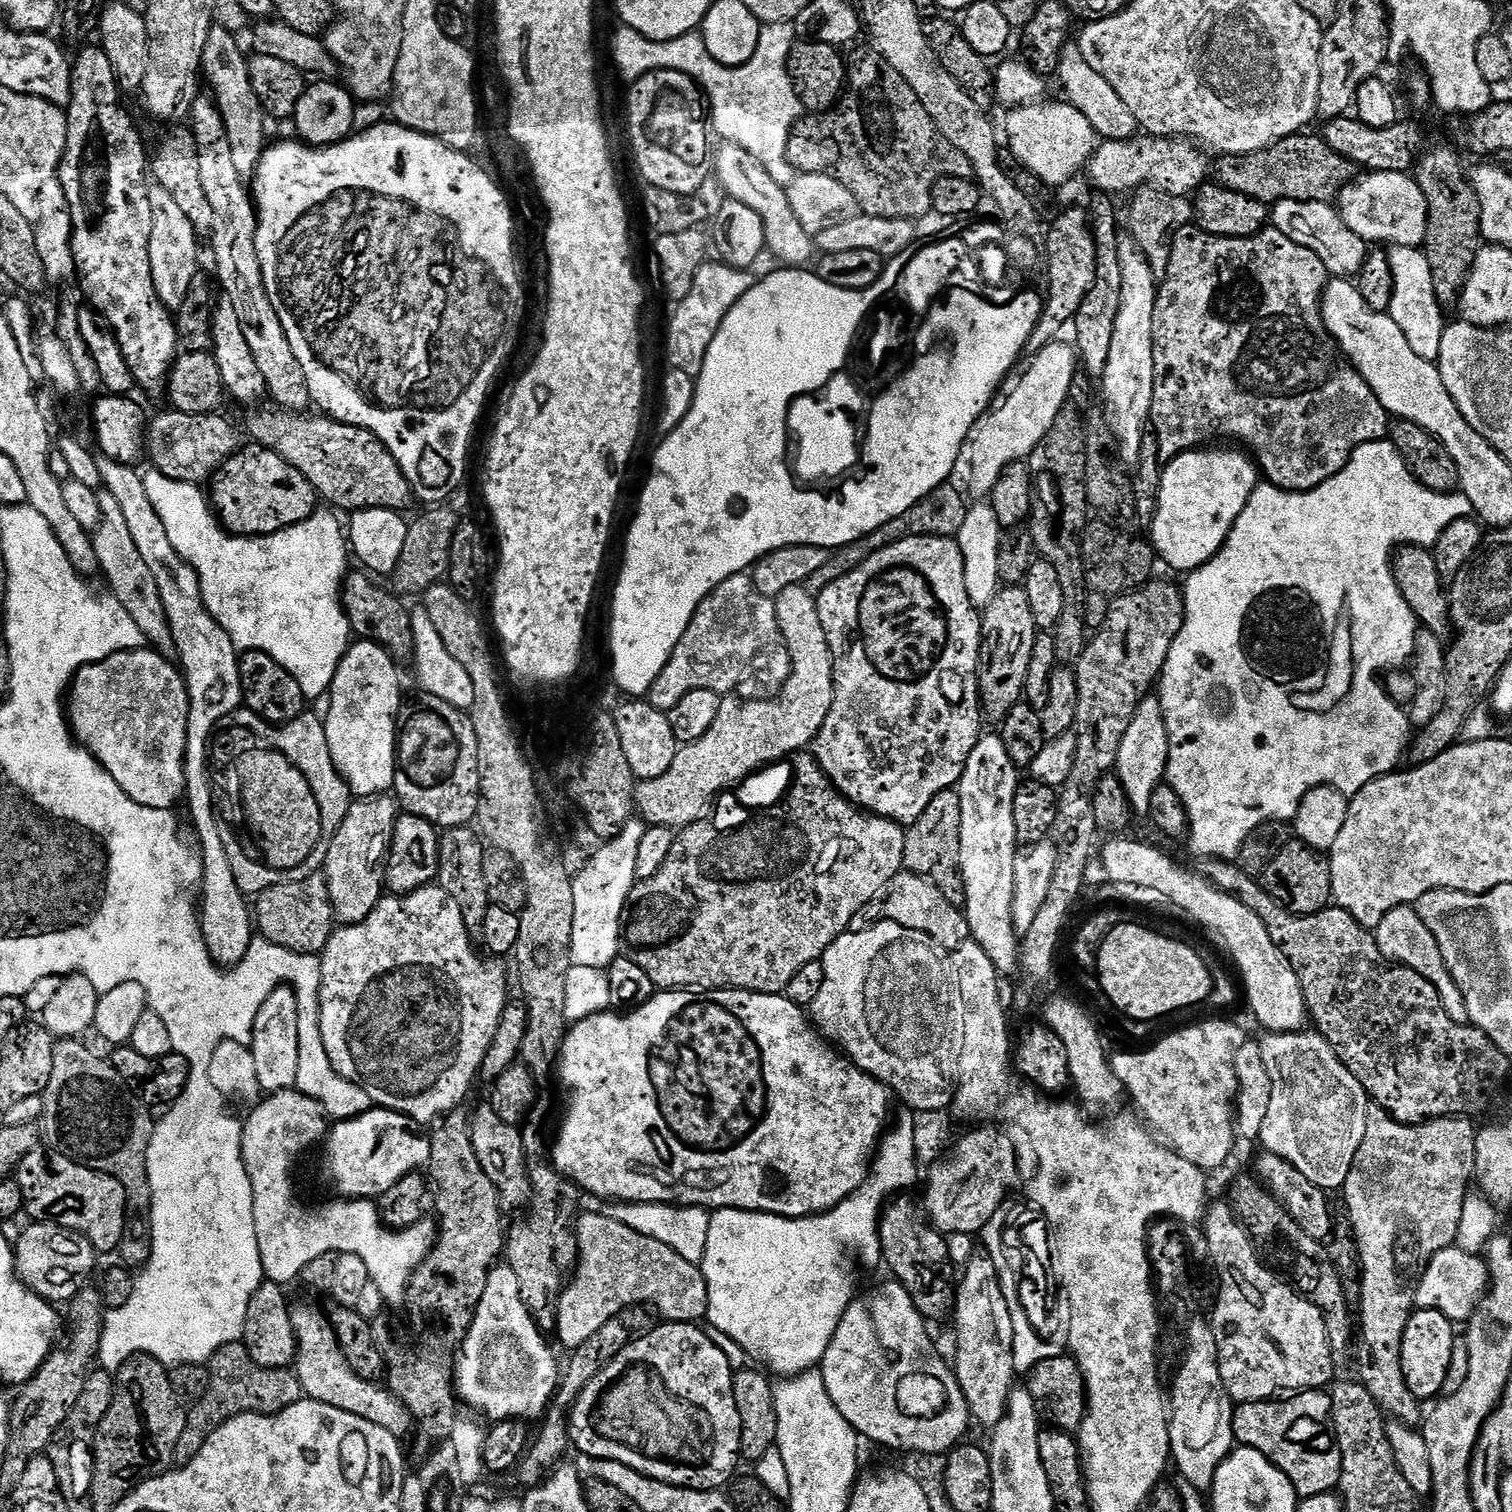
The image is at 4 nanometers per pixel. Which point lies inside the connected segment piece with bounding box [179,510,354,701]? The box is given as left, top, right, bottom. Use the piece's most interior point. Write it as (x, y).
(282, 594)

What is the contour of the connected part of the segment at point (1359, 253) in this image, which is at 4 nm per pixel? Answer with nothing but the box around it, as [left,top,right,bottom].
[1270,200,1370,277]

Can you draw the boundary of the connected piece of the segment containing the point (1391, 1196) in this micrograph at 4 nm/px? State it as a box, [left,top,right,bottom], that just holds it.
[1342,1106,1477,1426]

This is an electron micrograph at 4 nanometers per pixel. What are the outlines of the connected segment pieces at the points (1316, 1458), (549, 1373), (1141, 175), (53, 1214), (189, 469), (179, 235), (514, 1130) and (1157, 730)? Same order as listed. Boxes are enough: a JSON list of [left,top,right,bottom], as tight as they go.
[[1232,1390,1342,1498],[454,1266,562,1422],[1086,134,1210,197],[14,1150,130,1254],[146,410,242,486],[148,184,200,312],[470,1102,533,1209],[1114,694,1170,814]]

